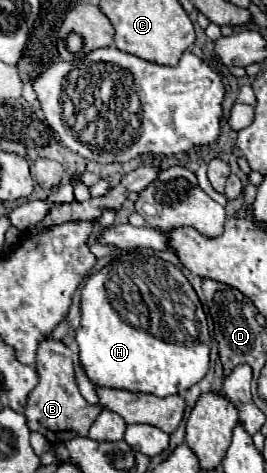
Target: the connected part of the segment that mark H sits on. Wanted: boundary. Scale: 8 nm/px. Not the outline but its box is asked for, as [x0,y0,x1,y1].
[76,248,210,398]

